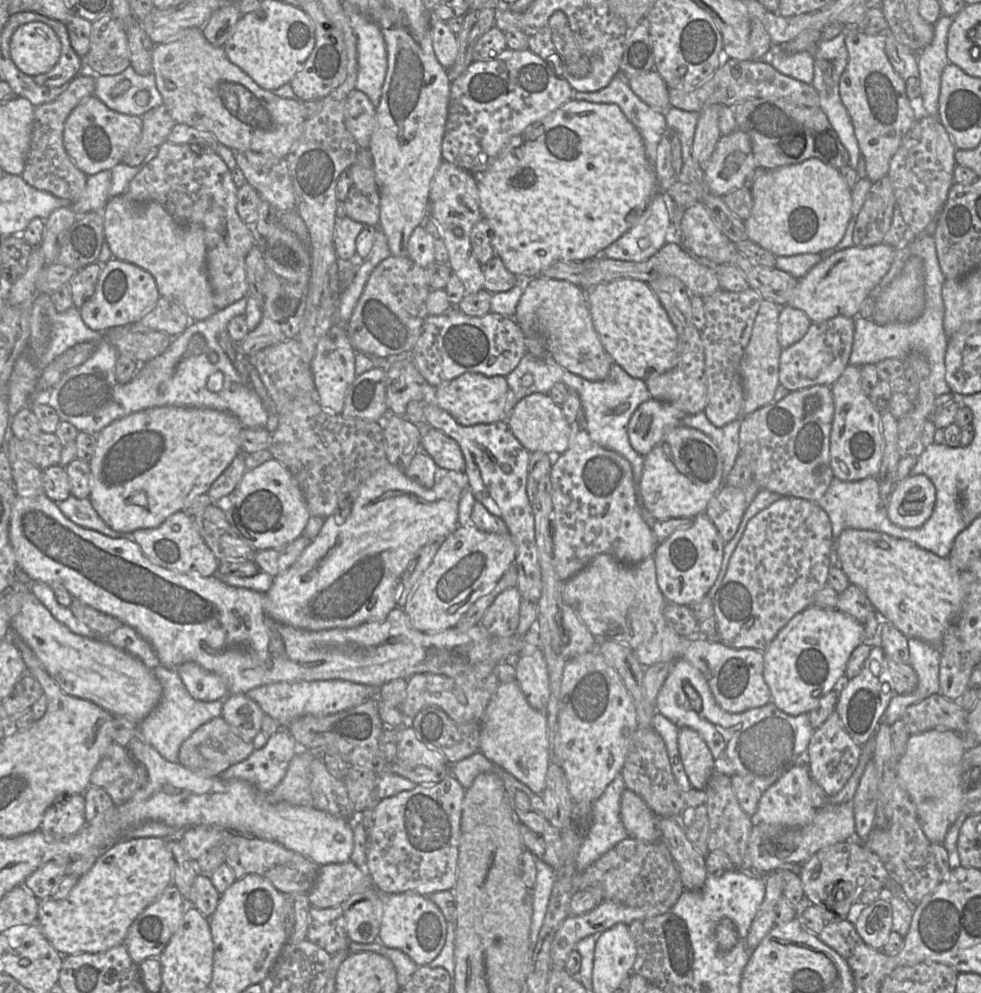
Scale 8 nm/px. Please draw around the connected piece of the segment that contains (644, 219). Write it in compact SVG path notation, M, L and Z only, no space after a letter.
M657 191L637 223L606 247L601 256L643 262L666 243L668 227L669 213L664 201L664 192Z

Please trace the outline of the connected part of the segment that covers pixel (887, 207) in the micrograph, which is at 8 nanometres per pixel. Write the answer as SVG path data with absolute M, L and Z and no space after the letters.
M888 176L874 182L857 216L853 231L855 246L872 246L883 242L896 206L892 183Z

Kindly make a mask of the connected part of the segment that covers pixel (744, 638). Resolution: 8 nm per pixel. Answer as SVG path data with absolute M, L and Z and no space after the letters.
M782 496L758 512L748 521L713 598L714 616L721 642L735 649L753 648L764 652L777 633L792 617L809 607L814 594L827 584L831 554L835 554L831 522L816 502Z

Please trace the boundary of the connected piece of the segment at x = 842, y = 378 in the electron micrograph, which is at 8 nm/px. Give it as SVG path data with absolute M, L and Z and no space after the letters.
M848 364L831 385L834 417L830 433L830 461L834 477L842 481L857 481L876 477L883 456L881 413L874 407L861 387L861 366Z

